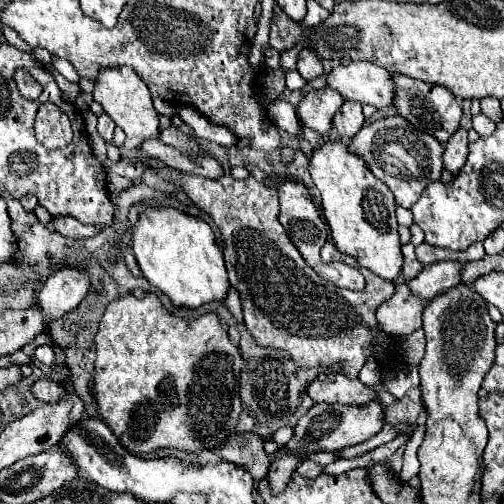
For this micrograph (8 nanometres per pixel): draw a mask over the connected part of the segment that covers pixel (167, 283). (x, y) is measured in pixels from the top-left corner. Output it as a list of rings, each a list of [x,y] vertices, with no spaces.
[[[171,206],[145,208],[133,228],[131,248],[143,276],[171,298],[175,306],[197,308],[211,300],[223,300],[229,288],[223,252],[215,242],[211,226]]]

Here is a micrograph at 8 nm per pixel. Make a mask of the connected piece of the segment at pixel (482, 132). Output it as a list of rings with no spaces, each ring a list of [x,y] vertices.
[[[477,114],[477,116],[473,116],[473,130],[481,136],[481,138],[485,138],[485,136],[489,136],[489,134],[493,134],[495,132],[495,122],[493,120],[489,120],[487,116],[483,116],[483,114]]]

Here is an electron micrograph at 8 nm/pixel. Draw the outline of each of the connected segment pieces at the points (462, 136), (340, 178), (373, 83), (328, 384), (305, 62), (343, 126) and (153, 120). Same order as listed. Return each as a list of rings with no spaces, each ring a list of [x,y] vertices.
[[[459,128],[459,130],[449,138],[449,142],[445,144],[443,164],[445,164],[445,168],[451,170],[453,174],[457,174],[459,168],[465,164],[465,160],[467,160],[467,146],[469,146],[469,140],[467,140],[467,130],[465,130],[465,128]]]
[[[325,140],[319,148],[315,148],[309,158],[309,174],[321,192],[321,208],[335,246],[353,256],[373,274],[385,280],[395,280],[401,272],[403,256],[397,234],[395,200],[389,186],[381,184],[381,180],[369,172],[365,160],[355,156],[343,140]]]
[[[371,62],[339,64],[327,74],[327,88],[339,92],[343,100],[387,108],[393,102],[391,74]]]
[[[331,374],[329,380],[315,380],[311,384],[313,402],[341,402],[341,404],[367,404],[379,396],[373,388],[365,386],[359,378],[347,378],[343,374]]]
[[[301,50],[297,56],[297,72],[305,78],[305,80],[313,80],[317,76],[323,74],[323,64],[321,60],[309,52],[309,50]]]
[[[345,102],[333,116],[333,126],[343,140],[351,140],[363,128],[363,124],[365,124],[365,116],[361,104]]]
[[[129,66],[99,68],[93,88],[93,100],[99,102],[103,110],[111,116],[111,120],[115,120],[115,124],[127,134],[127,140],[123,144],[127,150],[135,150],[143,140],[159,136],[159,114],[153,108],[149,88],[133,68]]]

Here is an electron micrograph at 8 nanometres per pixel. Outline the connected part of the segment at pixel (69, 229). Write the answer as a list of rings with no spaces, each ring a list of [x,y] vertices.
[[[53,218],[53,230],[67,238],[89,238],[89,236],[95,236],[97,232],[101,232],[99,228],[81,224],[75,218]]]

